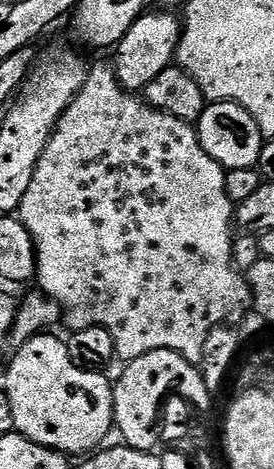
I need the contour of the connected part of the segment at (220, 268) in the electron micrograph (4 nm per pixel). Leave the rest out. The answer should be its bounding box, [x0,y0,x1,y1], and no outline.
[16,64,252,367]

